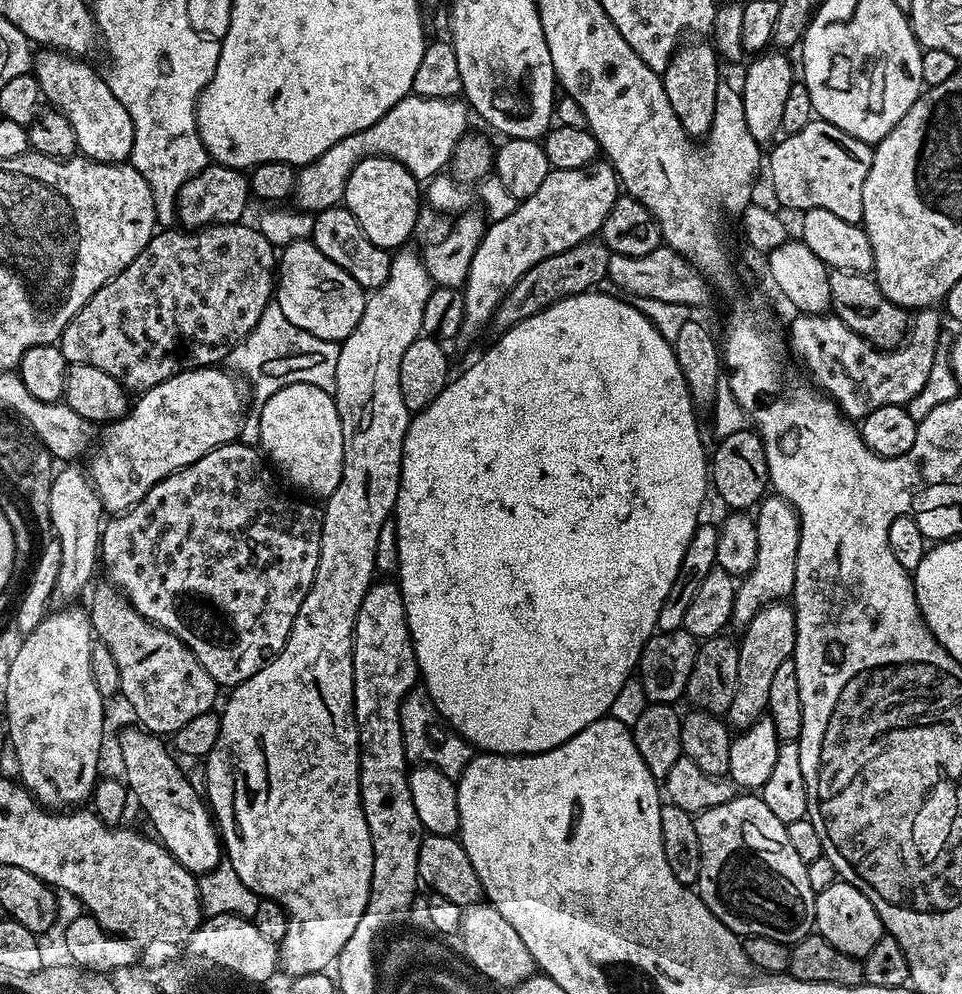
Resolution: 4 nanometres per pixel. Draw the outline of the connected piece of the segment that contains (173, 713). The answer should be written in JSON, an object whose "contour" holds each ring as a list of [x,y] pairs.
{"contour":[[[97,583],[91,589],[92,631],[95,639],[104,643],[114,656],[115,665],[118,666],[119,695],[124,696],[125,702],[132,707],[133,714],[140,719],[137,720],[139,727],[153,734],[165,734],[164,732],[173,734],[204,712],[213,711],[212,703],[216,700],[218,685],[214,677],[202,666],[202,662],[198,662],[195,654],[170,630],[138,614],[138,610],[134,610],[134,606],[124,597],[120,589],[112,587],[111,583],[103,583],[100,585]]]}

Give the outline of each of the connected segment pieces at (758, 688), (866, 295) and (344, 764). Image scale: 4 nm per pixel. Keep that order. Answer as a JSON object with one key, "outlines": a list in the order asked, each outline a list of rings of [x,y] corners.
{"outlines":[[[[788,602],[767,604],[749,624],[743,625],[744,637],[738,640],[738,686],[734,690],[734,702],[730,702],[726,720],[733,729],[749,728],[765,715],[770,685],[782,662],[793,659],[796,651],[796,614]]],[[[833,268],[829,271],[828,281],[831,311],[838,318],[842,318],[842,322],[846,322],[846,326],[850,326],[854,334],[868,340],[877,350],[891,350],[904,339],[910,327],[909,313],[885,296],[879,295],[876,281],[871,275]]],[[[400,250],[392,256],[392,265],[390,266],[390,274],[386,278],[386,282],[382,282],[382,286],[375,289],[365,299],[364,309],[362,310],[362,318],[358,318],[358,326],[354,326],[354,330],[340,344],[340,353],[338,354],[338,370],[336,371],[336,405],[338,406],[338,418],[342,422],[342,438],[344,439],[344,465],[342,466],[342,478],[338,482],[338,490],[334,490],[334,494],[330,494],[326,498],[328,505],[323,505],[322,519],[320,521],[320,557],[318,558],[318,570],[314,574],[314,582],[310,586],[310,590],[306,594],[306,598],[302,602],[302,606],[298,606],[298,614],[294,618],[294,626],[290,630],[290,634],[286,638],[286,642],[282,646],[282,650],[276,656],[273,656],[267,664],[262,666],[262,670],[258,670],[258,674],[254,674],[250,678],[246,678],[240,684],[235,685],[231,689],[232,692],[228,696],[228,701],[224,704],[224,712],[219,713],[220,729],[218,730],[217,741],[214,742],[213,749],[210,750],[204,764],[204,788],[206,793],[206,803],[215,819],[216,827],[219,831],[222,841],[223,851],[226,853],[227,863],[231,864],[234,871],[238,874],[238,878],[242,878],[242,882],[251,892],[255,892],[257,897],[277,900],[284,907],[288,915],[288,929],[286,930],[286,938],[282,947],[279,949],[280,962],[278,965],[281,973],[285,972],[288,978],[295,978],[304,974],[314,974],[315,972],[328,972],[335,965],[338,954],[342,954],[342,946],[346,946],[346,942],[350,942],[350,934],[354,934],[358,921],[362,919],[362,914],[368,905],[368,895],[370,894],[370,878],[372,877],[372,867],[374,866],[374,854],[372,853],[372,835],[366,826],[366,814],[362,810],[362,798],[360,797],[360,735],[356,729],[356,707],[354,706],[354,674],[352,673],[352,635],[354,634],[354,626],[358,618],[358,606],[362,606],[362,598],[366,598],[366,590],[374,582],[375,566],[375,546],[378,545],[378,534],[381,533],[381,527],[384,522],[393,515],[396,507],[396,499],[398,498],[398,490],[400,489],[400,467],[402,466],[402,454],[404,453],[404,436],[408,432],[408,422],[410,413],[406,402],[402,402],[402,390],[398,382],[398,370],[402,366],[402,354],[406,354],[406,350],[410,346],[410,342],[414,342],[416,337],[421,335],[420,327],[422,326],[422,310],[426,310],[426,298],[430,298],[434,287],[430,274],[426,270],[421,253],[404,252],[408,250]]]]}

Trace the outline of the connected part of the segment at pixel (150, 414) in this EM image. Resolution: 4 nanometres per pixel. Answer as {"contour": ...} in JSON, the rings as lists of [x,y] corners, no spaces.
{"contour":[[[209,366],[206,368],[191,368],[188,372],[179,372],[177,376],[172,376],[166,382],[162,382],[153,388],[147,388],[144,392],[139,393],[135,397],[134,403],[131,405],[127,416],[122,416],[118,420],[113,420],[107,425],[108,428],[100,436],[100,445],[96,448],[96,453],[92,456],[92,468],[90,467],[90,479],[96,493],[100,499],[101,509],[108,514],[119,514],[130,510],[138,502],[142,502],[142,498],[146,498],[146,494],[158,482],[162,482],[162,478],[166,478],[170,474],[174,474],[178,469],[190,466],[194,462],[198,462],[198,458],[202,458],[212,448],[217,448],[223,444],[233,443],[237,439],[236,436],[240,432],[240,419],[244,416],[244,396],[240,393],[241,381],[237,379],[231,371],[225,370],[220,366]]]}

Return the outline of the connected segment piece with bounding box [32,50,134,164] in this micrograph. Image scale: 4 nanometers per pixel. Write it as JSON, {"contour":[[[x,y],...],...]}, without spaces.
{"contour":[[[40,50],[32,61],[32,72],[40,87],[43,99],[53,109],[61,112],[74,129],[79,155],[103,164],[122,164],[131,157],[134,146],[134,122],[126,114],[126,106],[114,98],[107,79],[84,64],[83,59],[69,56],[67,52]]]}

